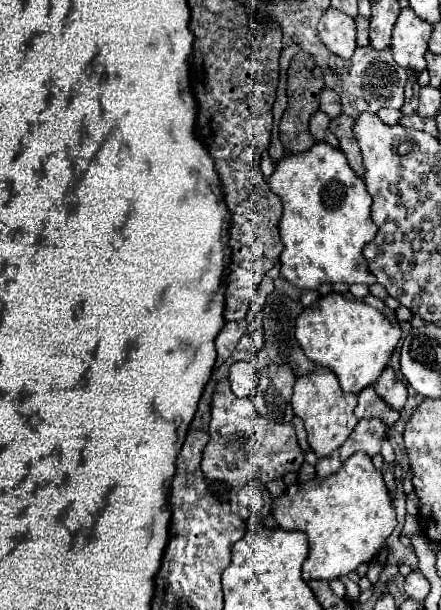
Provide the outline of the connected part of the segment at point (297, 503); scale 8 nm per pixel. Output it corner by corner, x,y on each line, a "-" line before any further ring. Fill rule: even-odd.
366,453
352,455
342,469
330,477
314,477
306,483
288,485
288,489
274,499
272,515
282,529
298,529
308,535
312,553
308,553
302,567
304,581
332,581
356,571
362,563
374,561
396,527
396,511
388,487
380,469
372,465

